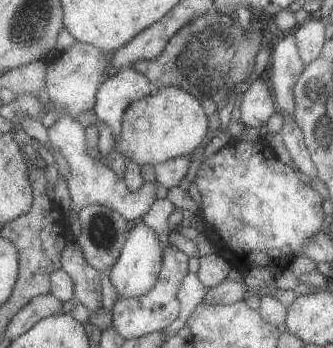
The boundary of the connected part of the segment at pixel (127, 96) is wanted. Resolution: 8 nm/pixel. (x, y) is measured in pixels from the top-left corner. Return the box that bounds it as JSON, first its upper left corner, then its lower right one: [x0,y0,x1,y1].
[94,67,154,139]

